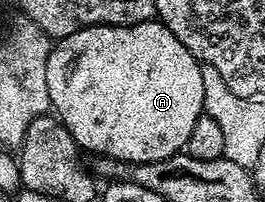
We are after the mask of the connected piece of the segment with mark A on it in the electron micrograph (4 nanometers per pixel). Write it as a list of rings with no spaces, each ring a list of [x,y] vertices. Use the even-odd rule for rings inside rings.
[[[157,19],[142,22],[136,26],[92,26],[80,30],[71,36],[63,36],[50,49],[48,58],[48,94],[50,95],[51,109],[56,113],[62,125],[72,134],[78,143],[79,149],[90,152],[99,152],[102,158],[125,161],[131,166],[144,163],[159,163],[181,153],[188,142],[188,134],[192,134],[192,126],[196,126],[196,118],[204,115],[204,80],[202,78],[202,64],[187,48],[167,30],[165,24]]]

